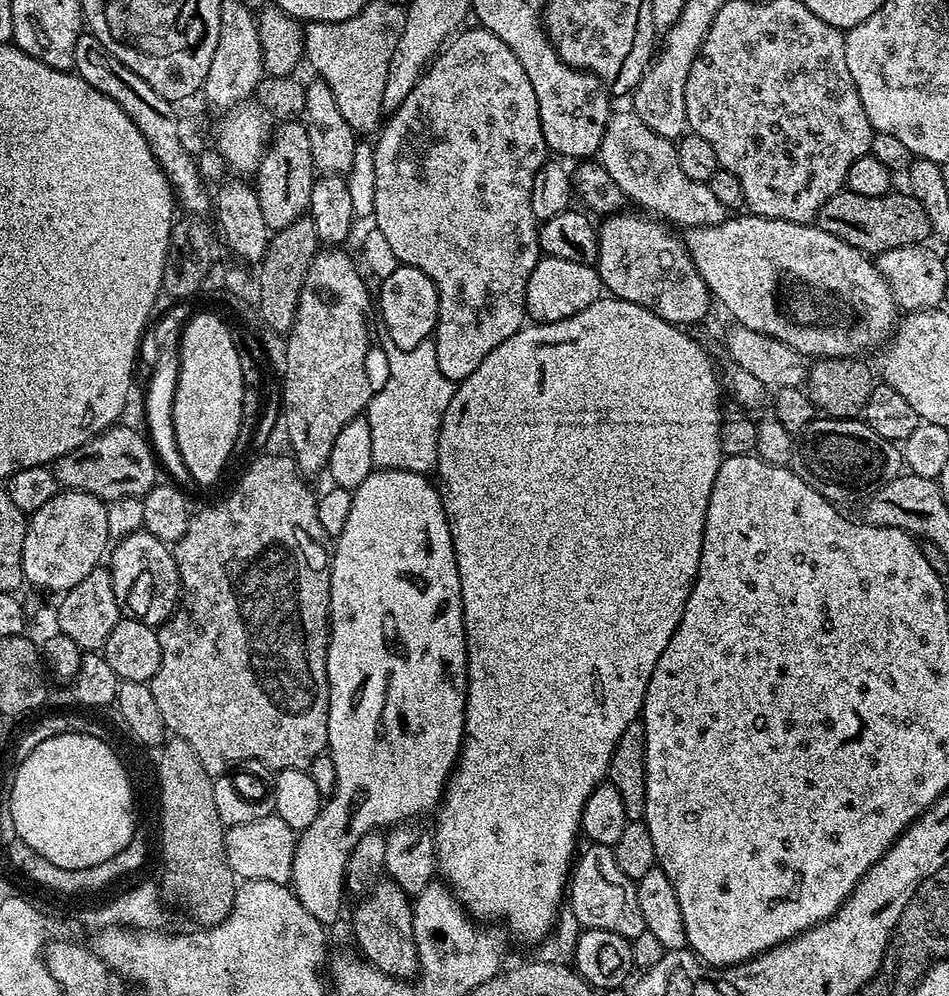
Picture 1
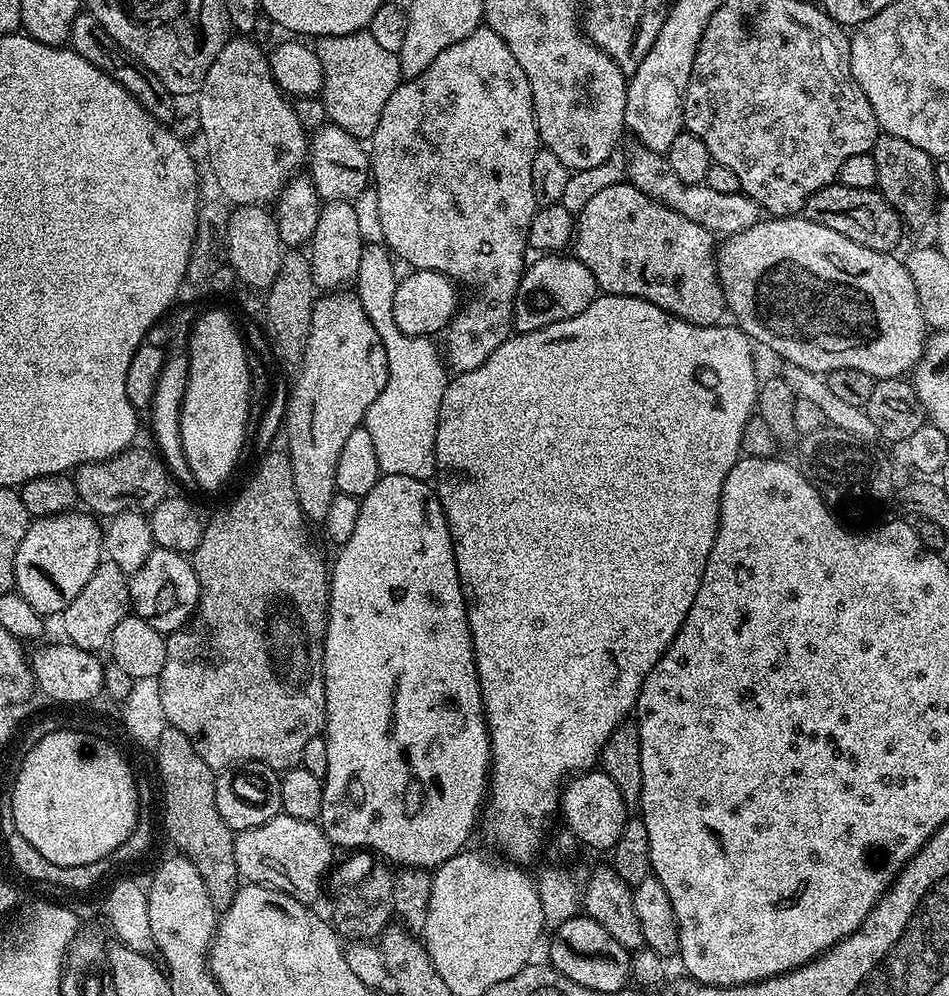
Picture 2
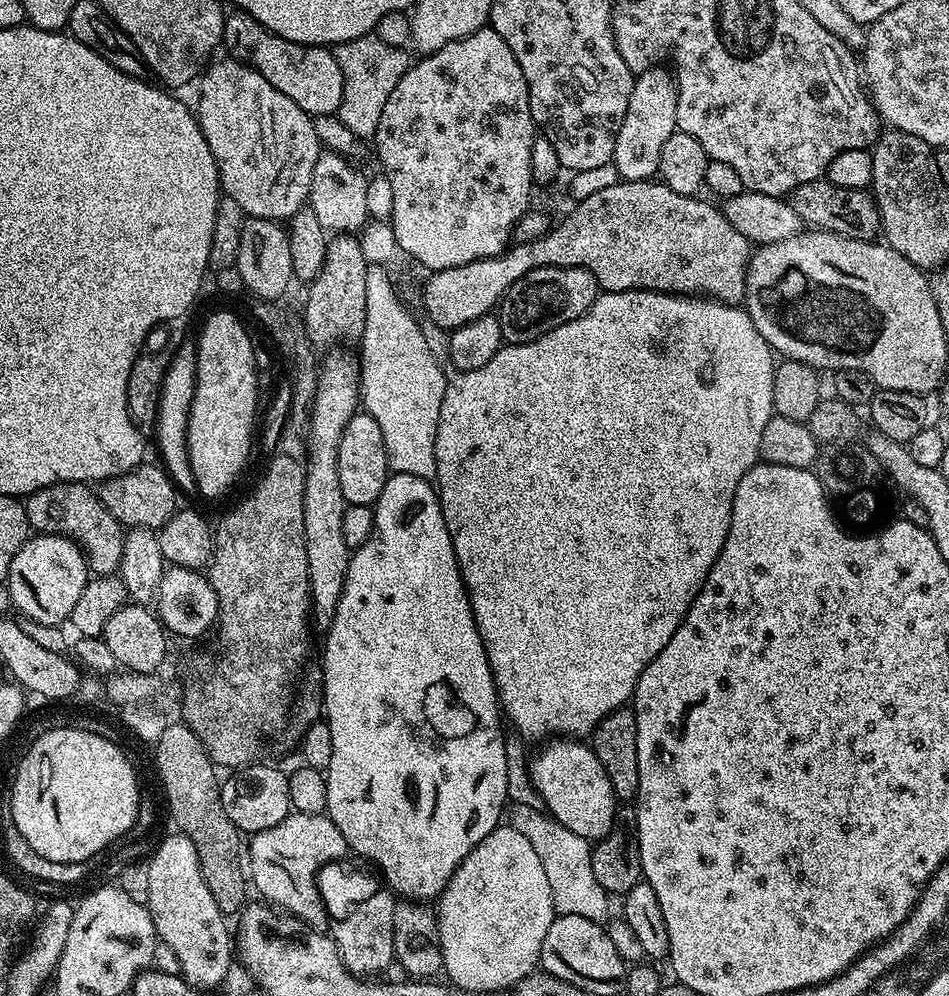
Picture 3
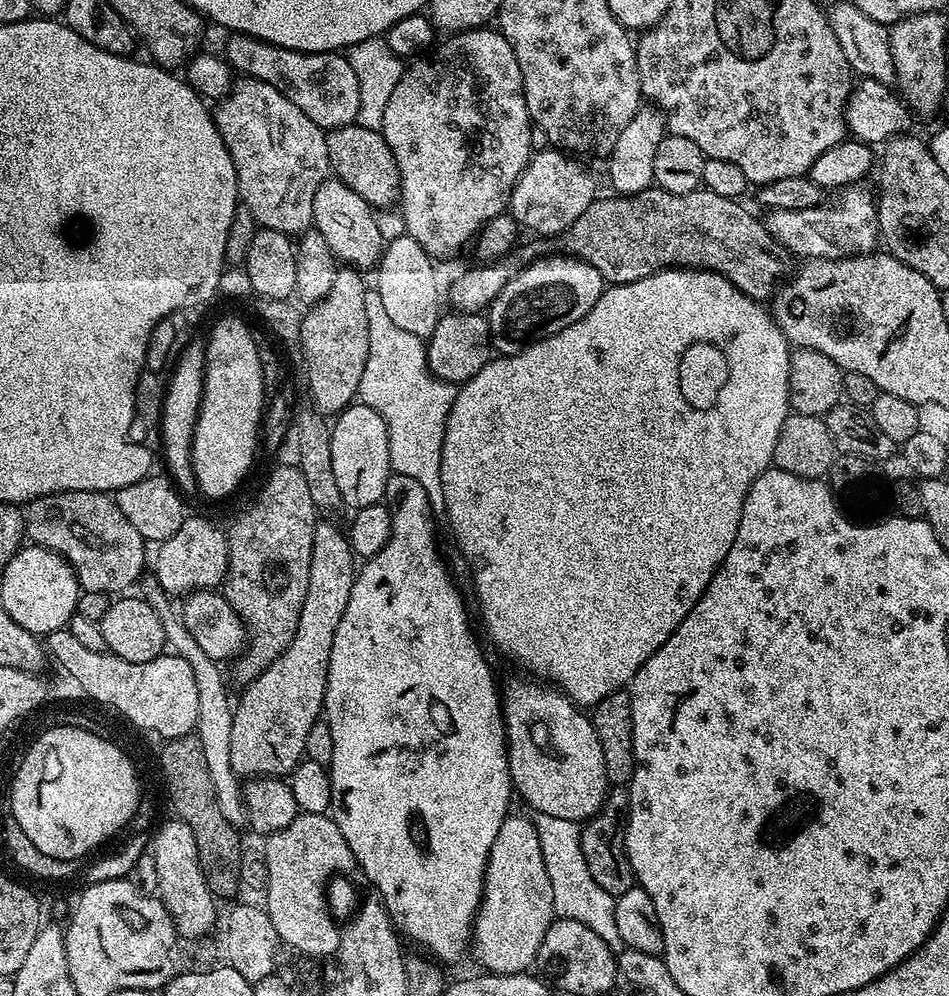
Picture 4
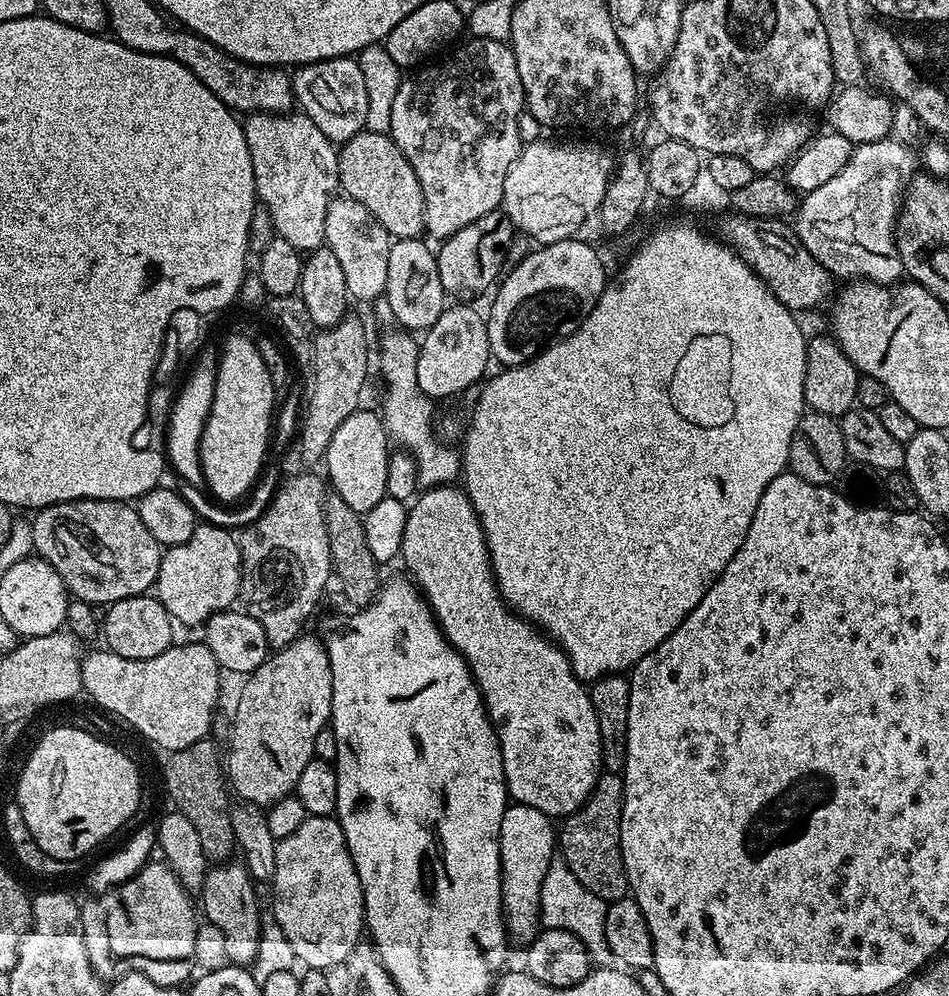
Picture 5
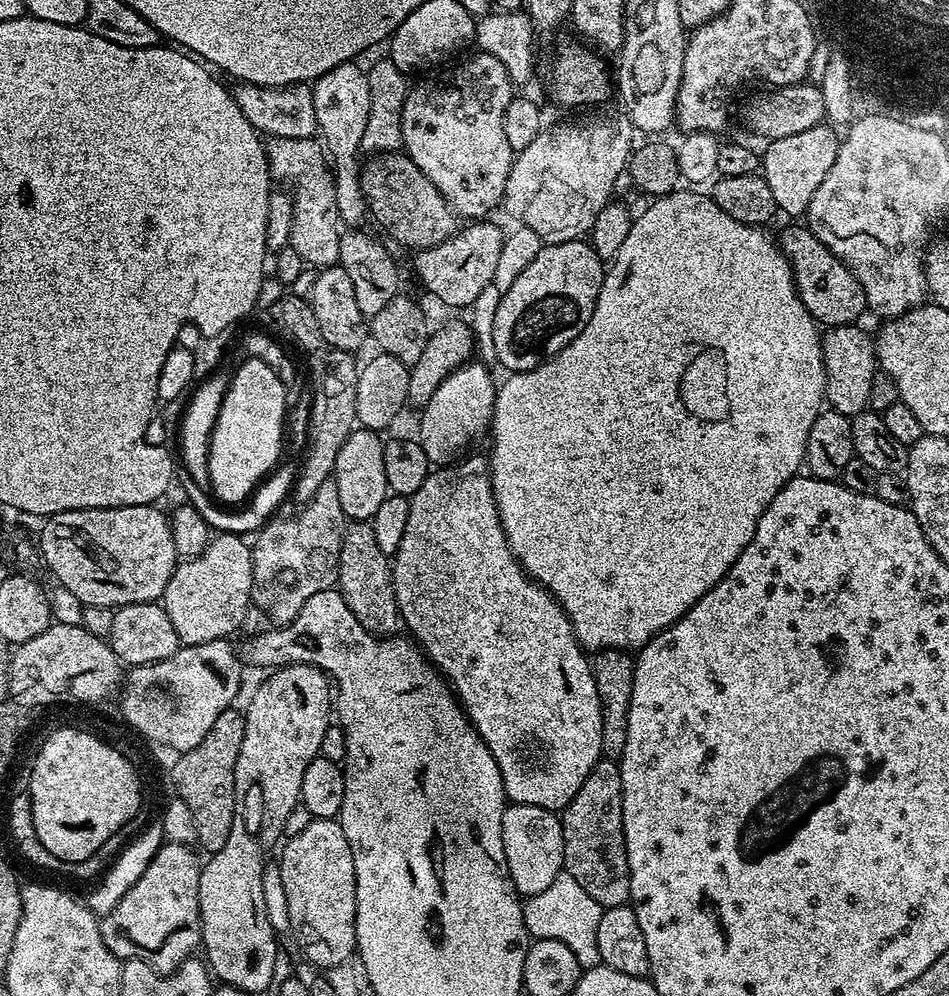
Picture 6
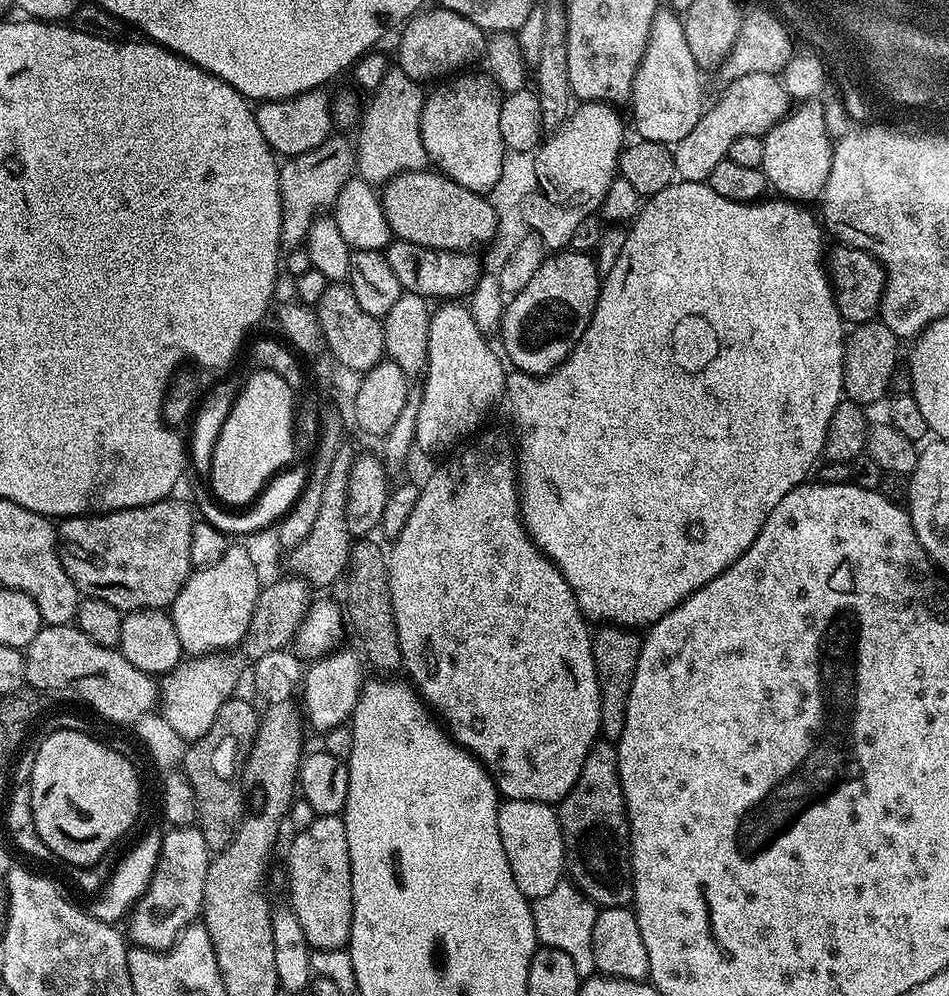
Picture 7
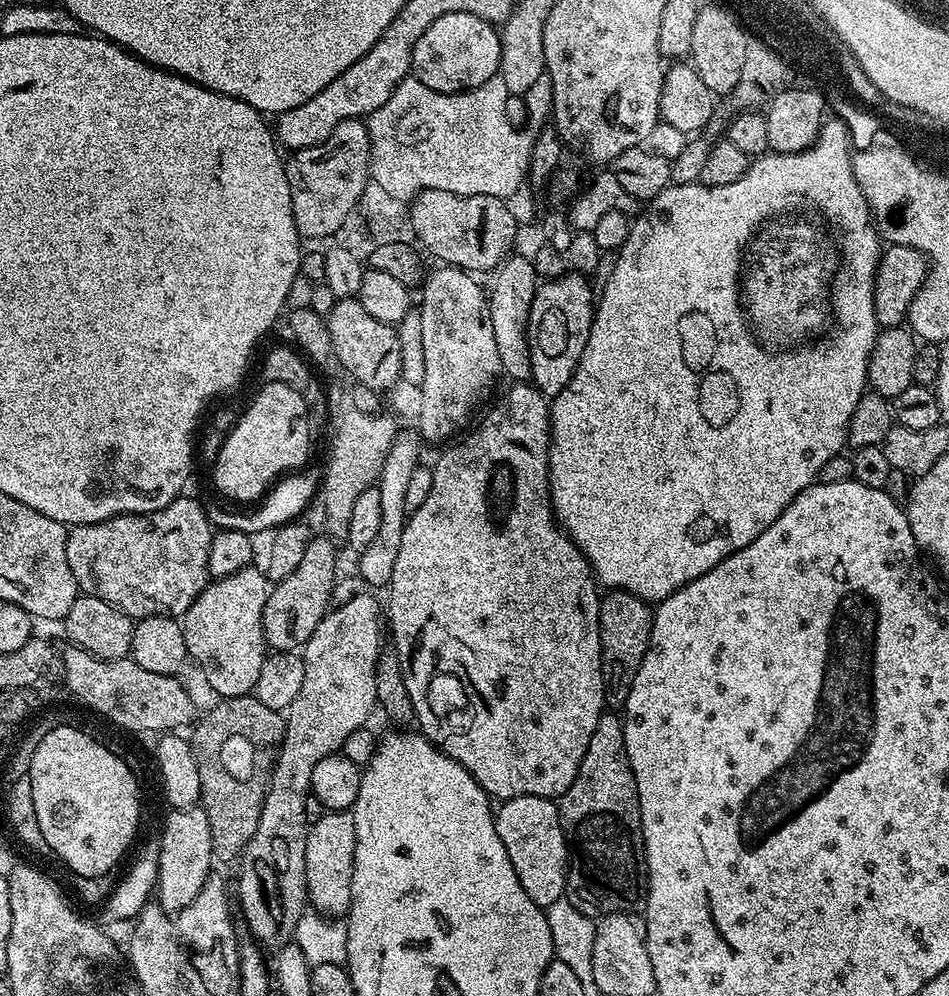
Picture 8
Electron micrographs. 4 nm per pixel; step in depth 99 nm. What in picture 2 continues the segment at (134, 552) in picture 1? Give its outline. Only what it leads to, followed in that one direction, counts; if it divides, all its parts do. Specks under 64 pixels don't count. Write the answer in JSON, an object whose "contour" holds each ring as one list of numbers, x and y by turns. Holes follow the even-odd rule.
{"contour":[[154,547,145,564,130,576,128,589,134,615,165,634,181,631,195,617,200,606,200,583,192,569,192,561,174,550]]}

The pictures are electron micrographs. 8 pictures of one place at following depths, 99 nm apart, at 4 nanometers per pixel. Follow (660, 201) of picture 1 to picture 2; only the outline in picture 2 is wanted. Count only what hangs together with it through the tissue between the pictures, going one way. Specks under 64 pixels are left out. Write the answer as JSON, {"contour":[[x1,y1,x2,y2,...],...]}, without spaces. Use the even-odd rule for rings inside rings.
{"contour":[[643,146,636,149,628,156,627,179,638,190,642,190,654,200,661,200,670,210,678,210,690,222,698,222,698,226,706,226,717,237,727,238,738,234,742,230,750,230,762,218,762,209,756,201,738,191,734,194,718,194,718,190,710,190,705,184,684,184,670,170,667,159,659,152,652,152]]}

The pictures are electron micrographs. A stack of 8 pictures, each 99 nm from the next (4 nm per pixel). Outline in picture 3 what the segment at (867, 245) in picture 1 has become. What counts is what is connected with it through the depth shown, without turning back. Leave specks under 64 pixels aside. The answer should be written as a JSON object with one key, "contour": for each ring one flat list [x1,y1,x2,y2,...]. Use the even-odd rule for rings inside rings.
{"contour":[[827,178,814,182,802,182,787,197,790,210,798,214,803,225,821,232,833,232,855,240,875,241,880,227,880,212,876,208,875,199,864,190,846,190,846,186,834,186]]}

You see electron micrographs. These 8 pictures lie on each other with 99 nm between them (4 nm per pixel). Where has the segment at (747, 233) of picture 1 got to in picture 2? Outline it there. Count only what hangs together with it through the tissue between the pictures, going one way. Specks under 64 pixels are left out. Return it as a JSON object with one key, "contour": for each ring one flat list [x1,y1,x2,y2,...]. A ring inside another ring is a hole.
{"contour":[[803,214,761,218,754,226,750,226,750,230,742,230,738,234,727,237,717,247,716,269,724,291,727,311,731,315,732,312,736,315,735,323,740,331,745,332,748,339,759,347,761,344,762,347,769,348,774,355,781,356,785,365,794,365,801,367,802,370,821,374,831,374,838,370,862,370,862,374,870,374,876,380,894,380,907,377,924,356,924,346,930,335,930,329,924,323,922,306,918,302,918,294,914,290,914,278,910,278,907,263,901,257,899,260,892,252,875,252,838,234,838,230,818,226,818,222,810,222]]}

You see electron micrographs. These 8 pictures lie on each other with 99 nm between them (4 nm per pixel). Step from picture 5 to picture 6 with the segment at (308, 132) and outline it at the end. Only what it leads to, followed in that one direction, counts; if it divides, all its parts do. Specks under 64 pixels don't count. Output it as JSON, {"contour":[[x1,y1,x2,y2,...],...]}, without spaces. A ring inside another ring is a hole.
{"contour":[[272,138,267,141,268,171,273,181,280,180,290,189,294,222,290,230,290,247,313,269,340,263,342,223,335,202,335,175,329,157,319,139]]}

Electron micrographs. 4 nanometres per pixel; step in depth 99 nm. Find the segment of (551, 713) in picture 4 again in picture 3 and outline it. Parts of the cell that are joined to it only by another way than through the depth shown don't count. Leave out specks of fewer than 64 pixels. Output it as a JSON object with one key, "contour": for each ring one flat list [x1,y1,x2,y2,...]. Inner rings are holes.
{"contour":[[552,738,544,746,528,768,528,776,540,795,539,803,566,830,574,830,590,842,604,839,617,823,618,801,602,762,598,762,591,746,576,738]]}

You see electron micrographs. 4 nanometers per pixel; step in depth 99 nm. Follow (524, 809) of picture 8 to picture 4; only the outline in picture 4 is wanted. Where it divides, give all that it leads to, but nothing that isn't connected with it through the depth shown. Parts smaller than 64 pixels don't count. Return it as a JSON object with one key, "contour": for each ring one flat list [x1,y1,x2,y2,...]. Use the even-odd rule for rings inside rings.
{"contour":[[509,814,502,822,498,838,494,838,494,846,488,855,488,865,484,871,484,897,480,900,476,921,472,923,470,956,488,974,501,976,528,972,535,965,538,946,542,946,542,938,546,938,546,930,550,930,555,916,554,893,550,890,550,874,546,874,546,862,542,862,538,830,527,815]]}

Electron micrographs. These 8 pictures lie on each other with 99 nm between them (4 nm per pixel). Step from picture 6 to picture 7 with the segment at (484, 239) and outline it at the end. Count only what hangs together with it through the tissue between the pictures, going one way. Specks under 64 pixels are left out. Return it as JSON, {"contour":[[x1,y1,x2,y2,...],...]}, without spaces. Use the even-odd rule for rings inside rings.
{"contour":[[396,238,388,244,386,255,390,262,390,270,394,270,394,278,398,278,404,292,413,292,425,298,441,296,439,299,444,302,467,297,482,275,481,257,479,260,476,257,478,255,471,251,440,251]]}

